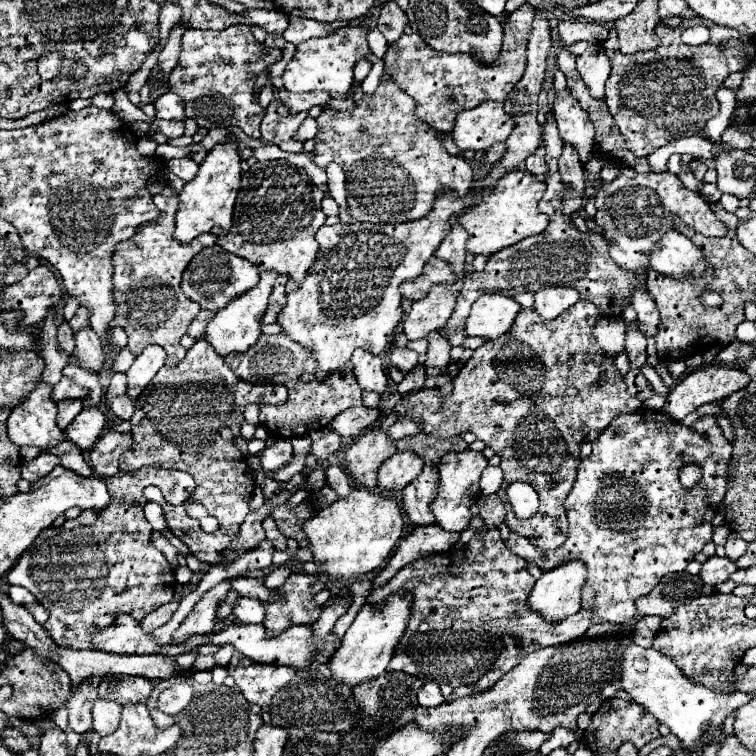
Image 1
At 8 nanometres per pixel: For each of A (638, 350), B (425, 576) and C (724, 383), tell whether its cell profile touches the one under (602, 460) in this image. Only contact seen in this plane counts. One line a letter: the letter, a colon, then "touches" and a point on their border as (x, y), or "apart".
A: apart
B: touches (515, 553)
C: touches (670, 416)

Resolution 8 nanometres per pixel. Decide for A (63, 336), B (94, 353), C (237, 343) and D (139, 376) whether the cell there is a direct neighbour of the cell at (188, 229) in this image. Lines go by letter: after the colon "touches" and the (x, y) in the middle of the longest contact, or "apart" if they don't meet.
A: apart
B: apart
C: apart
D: apart

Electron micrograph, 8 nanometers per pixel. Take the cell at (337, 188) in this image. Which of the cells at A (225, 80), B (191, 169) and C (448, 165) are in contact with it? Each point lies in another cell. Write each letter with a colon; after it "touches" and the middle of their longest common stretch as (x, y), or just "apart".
A: apart
B: apart
C: touches (345, 188)

